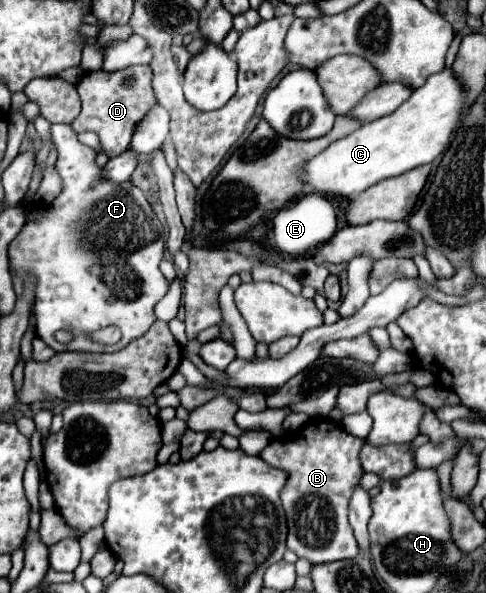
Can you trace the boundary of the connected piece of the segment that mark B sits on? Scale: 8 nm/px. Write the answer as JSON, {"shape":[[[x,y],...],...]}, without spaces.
{"shape":[[[327,422],[325,432],[317,430],[317,434],[311,434],[309,430],[311,426],[293,436],[275,438],[261,452],[261,458],[267,464],[289,474],[289,480],[281,492],[281,502],[289,524],[287,548],[299,558],[307,558],[311,564],[355,558],[359,554],[359,546],[353,536],[353,528],[347,522],[347,506],[353,484],[357,484],[363,474],[359,450],[365,440],[339,430],[333,422]]]}

